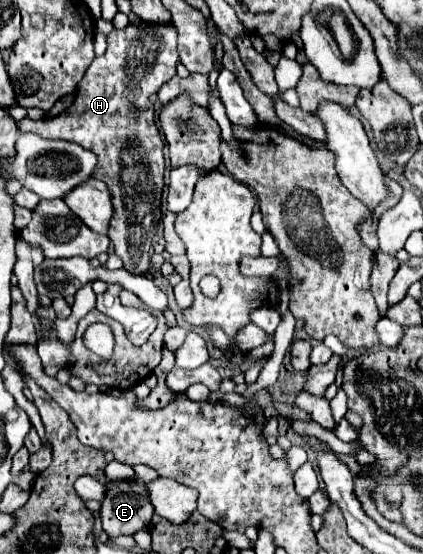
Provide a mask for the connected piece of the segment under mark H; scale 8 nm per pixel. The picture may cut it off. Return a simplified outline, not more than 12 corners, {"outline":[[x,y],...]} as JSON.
{"outline":[[155,24],[107,36],[73,106],[19,130],[95,150],[123,268],[151,270],[175,76]]}

